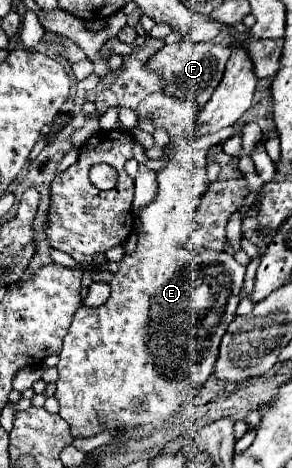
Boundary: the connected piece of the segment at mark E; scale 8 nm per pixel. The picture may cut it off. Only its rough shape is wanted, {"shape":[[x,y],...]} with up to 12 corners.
{"shape":[[123,57],[109,107],[169,133],[137,249],[59,355],[73,437],[165,423],[213,371],[245,267],[183,247],[207,191],[195,99]]}

